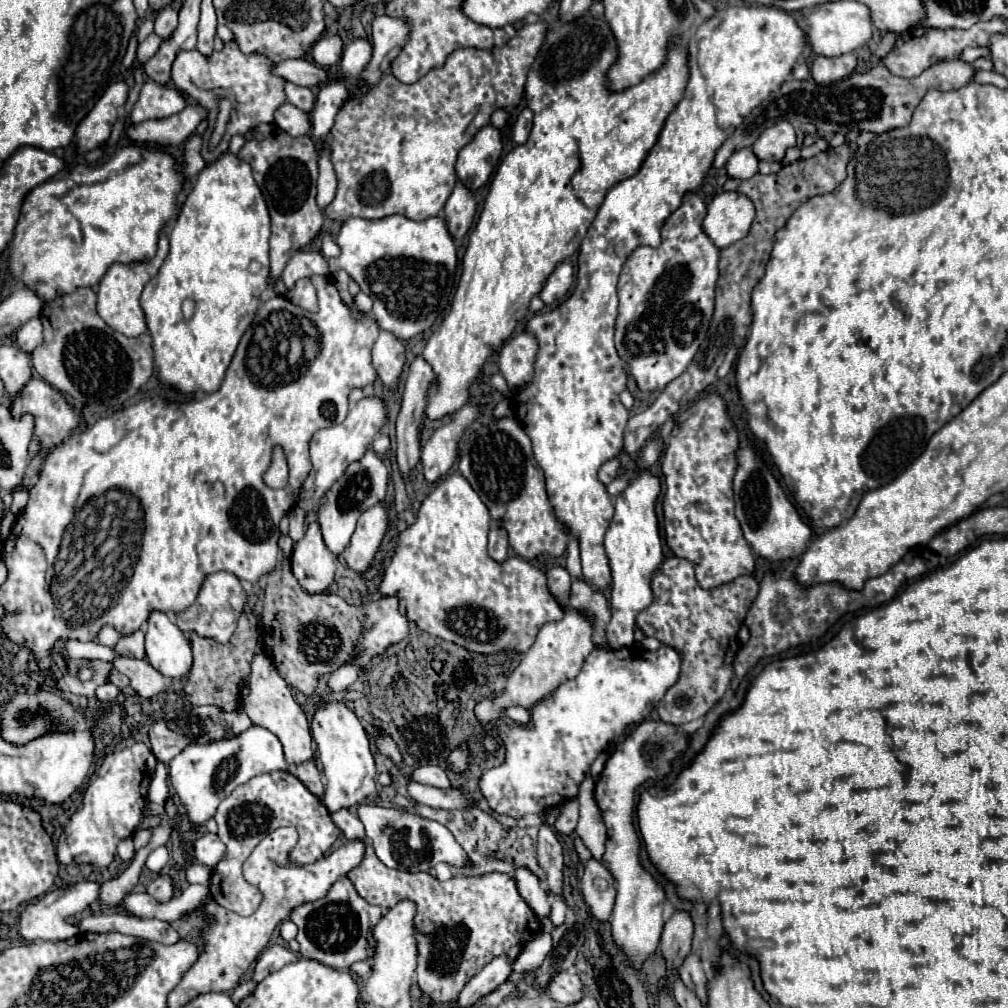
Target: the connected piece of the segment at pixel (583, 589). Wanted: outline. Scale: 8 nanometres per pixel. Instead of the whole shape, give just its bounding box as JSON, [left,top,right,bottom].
[568,579,610,647]

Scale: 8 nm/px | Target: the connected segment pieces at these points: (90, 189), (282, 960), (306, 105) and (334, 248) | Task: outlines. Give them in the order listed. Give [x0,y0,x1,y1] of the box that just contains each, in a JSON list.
[[8,145,184,303],[252,943,298,983],[284,83,316,111],[322,233,340,259]]

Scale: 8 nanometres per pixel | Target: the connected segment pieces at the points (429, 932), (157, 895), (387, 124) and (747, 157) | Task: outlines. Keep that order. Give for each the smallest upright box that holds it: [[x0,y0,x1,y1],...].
[[330,809,536,1003],[146,875,174,903],[326,21,546,221],[726,149,758,179]]

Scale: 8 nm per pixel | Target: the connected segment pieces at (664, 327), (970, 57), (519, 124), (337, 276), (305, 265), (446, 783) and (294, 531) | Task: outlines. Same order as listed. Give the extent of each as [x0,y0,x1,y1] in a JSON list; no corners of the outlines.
[[616,193,720,391],[958,47,988,63],[512,107,532,143],[333,270,353,306],[282,249,328,289],[412,765,452,789],[288,505,306,543]]

